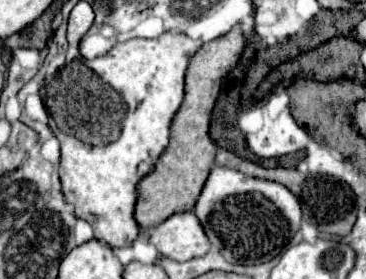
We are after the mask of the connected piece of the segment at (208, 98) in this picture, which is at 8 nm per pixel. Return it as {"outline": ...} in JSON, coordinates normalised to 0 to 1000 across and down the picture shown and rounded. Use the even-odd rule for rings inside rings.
{"outline":[[[642,90],[609,133],[593,133],[577,154],[560,154],[516,219],[516,247],[505,269],[505,355],[495,391],[484,398],[467,448],[467,505],[429,577],[418,620],[396,627],[380,663],[380,713],[369,735],[369,785],[380,814],[413,821],[467,778],[473,763],[527,756],[549,677],[587,591],[593,520],[571,491],[577,398],[598,348],[609,283],[626,254],[653,226],[653,204],[669,176],[675,133],[658,111],[658,90]]]}

